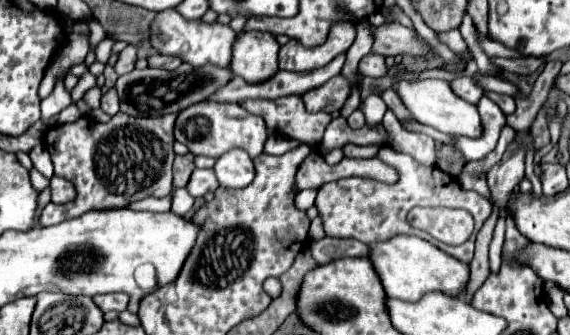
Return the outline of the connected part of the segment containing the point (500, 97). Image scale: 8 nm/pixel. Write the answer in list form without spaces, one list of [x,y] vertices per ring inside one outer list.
[[[486,92],[486,96],[496,102],[506,114],[512,114],[516,110],[516,104],[514,104],[514,98],[512,96],[506,96],[506,94],[498,94],[498,92]]]

